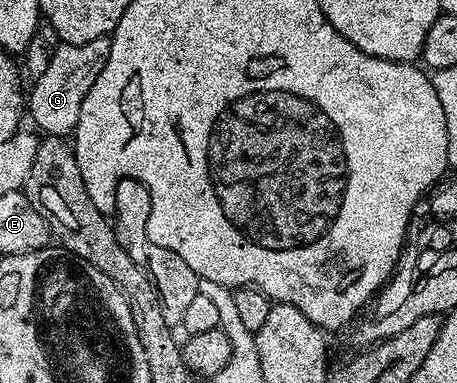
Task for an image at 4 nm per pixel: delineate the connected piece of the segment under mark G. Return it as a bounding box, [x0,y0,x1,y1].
[28,38,110,136]

